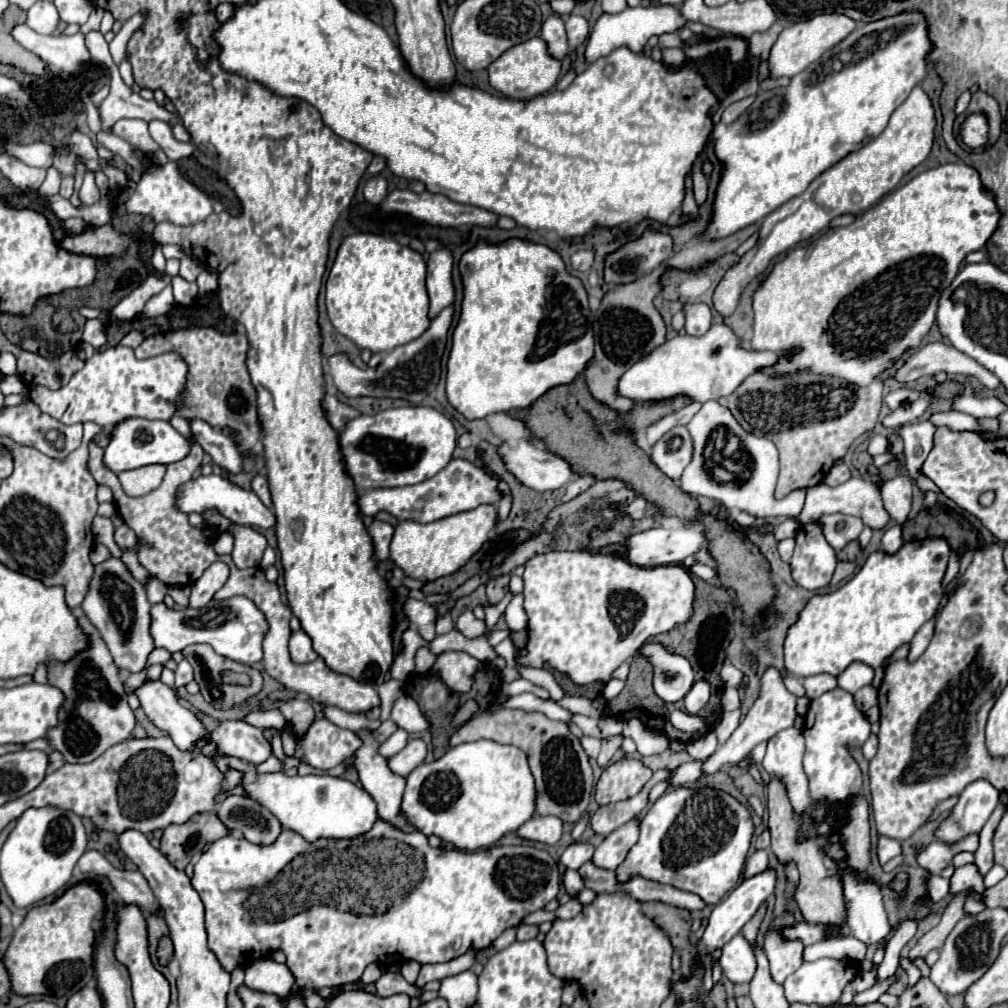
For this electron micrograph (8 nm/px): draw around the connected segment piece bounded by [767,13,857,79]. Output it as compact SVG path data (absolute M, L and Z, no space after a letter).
M825 13L825 15L817 15L813 19L795 23L791 27L785 27L777 41L771 47L771 53L767 57L767 65L769 65L769 79L779 79L779 77L793 77L797 73L801 73L809 63L817 61L827 49L831 49L833 45L837 45L839 41L843 41L853 29L857 27L857 23L845 15L837 15L837 13Z

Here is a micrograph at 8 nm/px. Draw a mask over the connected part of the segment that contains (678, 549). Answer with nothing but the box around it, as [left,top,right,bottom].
[621,527,707,567]

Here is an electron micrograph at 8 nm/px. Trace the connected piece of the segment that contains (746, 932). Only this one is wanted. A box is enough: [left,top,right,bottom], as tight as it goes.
[741,905,765,941]

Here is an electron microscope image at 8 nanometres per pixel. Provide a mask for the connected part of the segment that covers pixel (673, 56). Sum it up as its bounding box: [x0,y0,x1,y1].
[663,49,685,69]

